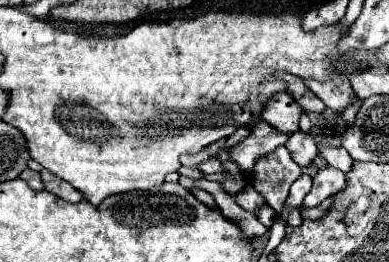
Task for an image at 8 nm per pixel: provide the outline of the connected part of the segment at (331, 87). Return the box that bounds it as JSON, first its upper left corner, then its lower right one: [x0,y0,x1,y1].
[303,79,357,111]

